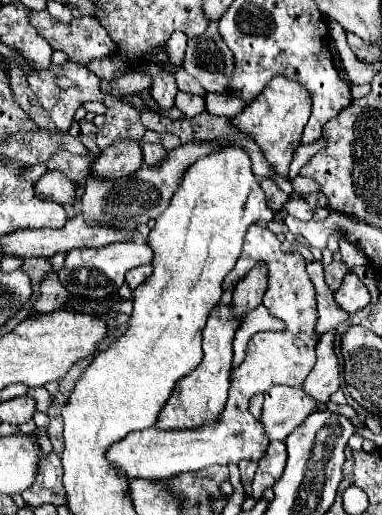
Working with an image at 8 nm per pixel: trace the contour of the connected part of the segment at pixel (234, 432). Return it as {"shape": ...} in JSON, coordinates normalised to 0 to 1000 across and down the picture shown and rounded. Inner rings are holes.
{"shape":[[[660,435],[639,462],[634,493],[613,517],[613,524],[592,536],[586,559],[628,544],[660,524],[665,509],[696,509],[707,536],[702,536],[702,563],[691,571],[691,594],[707,602],[707,610],[743,625],[738,645],[670,645],[649,660],[644,695],[639,703],[607,718],[607,746],[602,765],[586,800],[571,808],[571,827],[539,827],[539,831],[492,831],[492,835],[414,835],[382,831],[361,839],[340,839],[330,854],[314,854],[309,862],[293,862],[283,874],[283,893],[309,897],[340,932],[382,928],[382,932],[424,932],[445,928],[471,917],[492,913],[529,913],[560,901],[602,905],[623,901],[634,893],[675,897],[686,882],[702,870],[702,847],[681,823],[654,804],[654,773],[665,765],[691,765],[723,746],[749,750],[785,750],[812,718],[827,707],[825,629],[832,621],[827,606],[827,567],[822,551],[806,540],[801,507],[780,489],[738,489],[728,478],[728,462],[691,439]]]}

